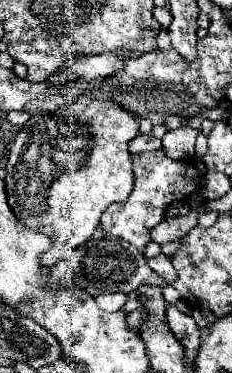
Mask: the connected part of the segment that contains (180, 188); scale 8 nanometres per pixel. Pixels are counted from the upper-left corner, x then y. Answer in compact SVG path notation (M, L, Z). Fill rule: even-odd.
M162 150L158 152L142 152L132 154L134 166L134 188L126 202L110 204L102 214L100 226L104 232L126 240L140 252L150 242L150 230L164 218L164 208L174 202L184 202L192 192L196 192L202 184L202 174L196 166L186 166L186 162L170 160Z

